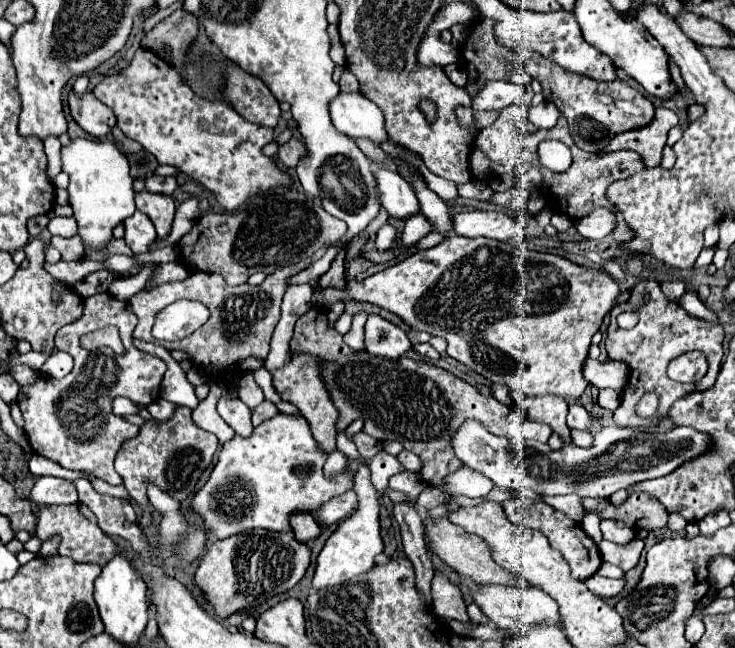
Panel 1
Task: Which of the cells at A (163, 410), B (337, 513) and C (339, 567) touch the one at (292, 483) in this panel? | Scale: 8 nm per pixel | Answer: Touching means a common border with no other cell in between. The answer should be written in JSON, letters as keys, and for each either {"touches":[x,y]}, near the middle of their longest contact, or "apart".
{"A":"apart","B":{"touches":[327,502]},"C":{"touches":[354,475]}}

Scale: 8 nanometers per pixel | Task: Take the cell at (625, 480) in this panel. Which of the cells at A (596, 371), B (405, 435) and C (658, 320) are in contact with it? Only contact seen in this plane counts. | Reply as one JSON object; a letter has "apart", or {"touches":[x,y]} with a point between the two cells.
{"A":"apart","B":{"touches":[460,425]},"C":{"touches":[628,426]}}

